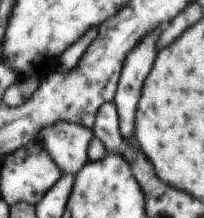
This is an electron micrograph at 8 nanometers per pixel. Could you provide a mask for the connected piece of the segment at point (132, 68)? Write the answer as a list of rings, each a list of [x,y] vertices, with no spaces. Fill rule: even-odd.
[[[162,28],[150,31],[150,36],[140,41],[133,49],[130,49],[125,58],[124,68],[121,69],[120,82],[118,82],[113,103],[117,112],[117,123],[121,138],[134,143],[132,140],[133,126],[136,124],[137,102],[140,100],[142,82],[146,74],[150,72],[154,54],[156,54],[156,40]]]

